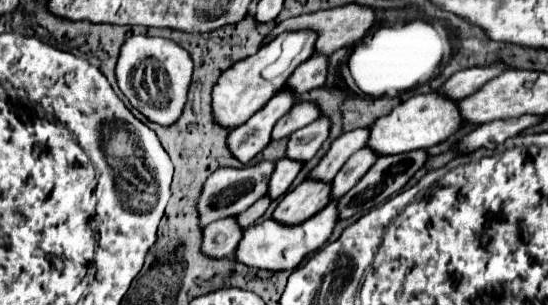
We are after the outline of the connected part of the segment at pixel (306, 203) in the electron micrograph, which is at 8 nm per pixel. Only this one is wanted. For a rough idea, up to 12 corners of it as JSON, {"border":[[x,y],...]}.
{"border":[[303,181],[279,201],[273,219],[305,223],[329,203],[331,183]]}

